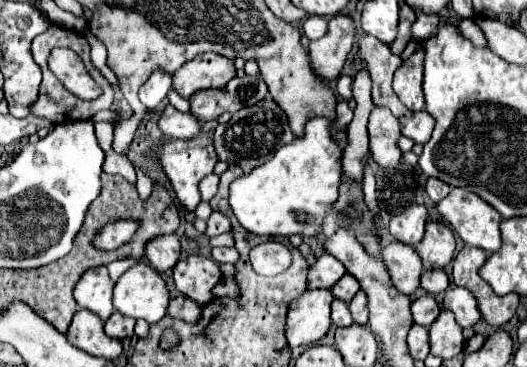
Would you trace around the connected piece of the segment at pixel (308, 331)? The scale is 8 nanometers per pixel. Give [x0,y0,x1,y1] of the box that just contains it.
[287,290,333,346]

